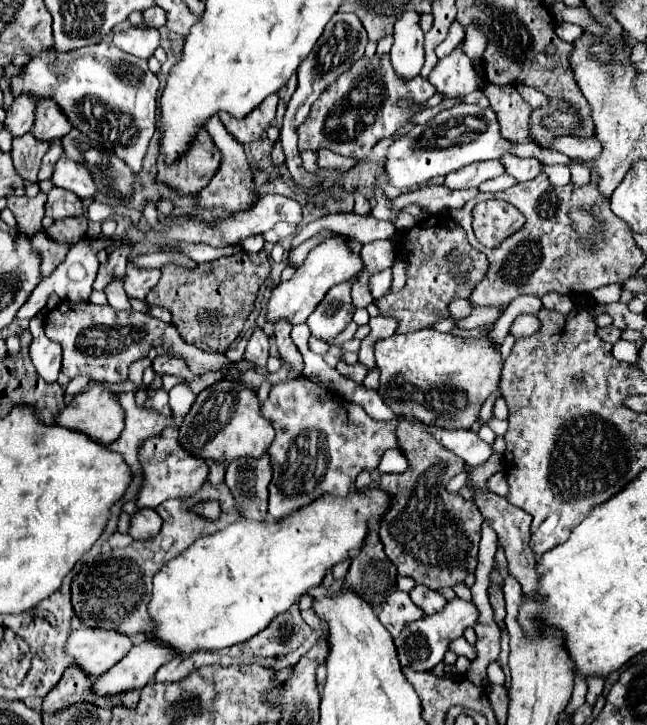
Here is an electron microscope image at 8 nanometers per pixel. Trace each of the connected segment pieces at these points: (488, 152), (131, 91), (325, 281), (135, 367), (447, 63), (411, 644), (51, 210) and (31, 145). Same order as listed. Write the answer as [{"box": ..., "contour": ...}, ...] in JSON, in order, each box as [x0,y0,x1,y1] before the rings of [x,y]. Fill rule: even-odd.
[{"box":[384,104,510,190],"contour":[[[458,104],[450,110],[442,110],[424,126],[414,126],[408,134],[394,140],[384,156],[384,170],[394,188],[406,190],[420,186],[434,176],[446,176],[448,172],[464,168],[472,162],[496,160],[508,152],[508,148],[510,142],[500,136],[500,126],[492,108]]]},{"box":[10,42,158,174],"contour":[[[100,42],[72,52],[48,48],[46,52],[32,56],[24,64],[22,72],[10,80],[10,92],[14,98],[30,96],[32,100],[54,100],[74,128],[80,128],[92,140],[112,150],[136,174],[142,170],[142,160],[156,130],[158,90],[158,76],[148,70],[146,60],[130,56],[110,42]],[[82,100],[100,100],[106,106],[106,112],[84,118]]]},{"box":[266,238,364,326],"contour":[[[334,238],[334,240],[326,240],[320,246],[316,246],[308,258],[304,260],[304,264],[296,270],[294,278],[288,282],[280,282],[274,290],[272,296],[268,300],[268,310],[266,310],[266,320],[270,324],[276,324],[280,320],[290,322],[292,326],[302,324],[308,320],[308,316],[314,312],[314,308],[320,304],[320,300],[324,298],[324,294],[328,292],[328,288],[332,288],[334,284],[342,284],[346,280],[350,280],[352,276],[356,276],[360,270],[364,268],[360,254],[352,254],[348,250],[348,242],[342,238]]]},{"box":[129,357,152,385],"contour":[[[148,357],[134,362],[129,368],[129,380],[136,385],[140,385],[145,368],[151,365],[152,361]]]},{"box":[428,44,480,98],"contour":[[[462,44],[456,46],[450,56],[438,60],[428,80],[444,98],[464,98],[480,84],[480,76],[474,72],[470,58],[462,50]]]},{"box":[394,598,478,672],"contour":[[[452,598],[442,612],[432,614],[432,616],[424,616],[420,620],[408,624],[408,628],[404,628],[404,632],[400,632],[400,636],[394,640],[400,664],[402,666],[410,666],[414,670],[424,670],[424,672],[432,670],[438,662],[442,662],[450,642],[454,638],[462,636],[462,632],[468,626],[474,626],[476,618],[478,618],[478,612],[476,612],[476,606],[472,602],[466,602],[466,600],[460,600],[460,598]]]},{"box":[46,188,84,220],"contour":[[[52,188],[48,192],[46,216],[60,220],[60,218],[70,218],[70,216],[82,216],[82,214],[84,214],[84,204],[76,194],[64,188]]]},{"box":[12,132,50,184],"contour":[[[30,132],[24,134],[22,138],[14,138],[12,142],[12,160],[14,160],[14,168],[16,174],[22,176],[24,180],[36,184],[38,178],[38,168],[40,168],[40,160],[46,154],[50,142],[38,142]]]}]

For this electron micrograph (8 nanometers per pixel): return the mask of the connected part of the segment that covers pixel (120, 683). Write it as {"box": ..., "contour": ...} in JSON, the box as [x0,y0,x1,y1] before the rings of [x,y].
{"box":[90,640,174,696],"contour":[[[144,640],[142,644],[132,646],[118,664],[114,664],[108,672],[96,678],[90,690],[96,696],[114,696],[128,690],[140,690],[154,678],[156,670],[164,662],[174,658],[172,652],[172,648],[156,640]]]}

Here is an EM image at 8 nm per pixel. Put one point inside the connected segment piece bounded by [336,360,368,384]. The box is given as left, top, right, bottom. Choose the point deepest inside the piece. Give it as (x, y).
(356, 372)

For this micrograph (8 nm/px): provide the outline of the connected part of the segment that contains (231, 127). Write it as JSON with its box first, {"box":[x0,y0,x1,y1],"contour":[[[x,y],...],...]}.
{"box":[220,94,278,144],"contour":[[[274,94],[274,96],[268,96],[260,104],[260,108],[250,112],[246,118],[236,120],[228,116],[226,112],[222,112],[220,122],[234,136],[234,140],[238,140],[240,144],[250,144],[250,142],[256,142],[266,132],[266,128],[272,124],[276,116],[276,104],[278,104],[278,96]]]}

